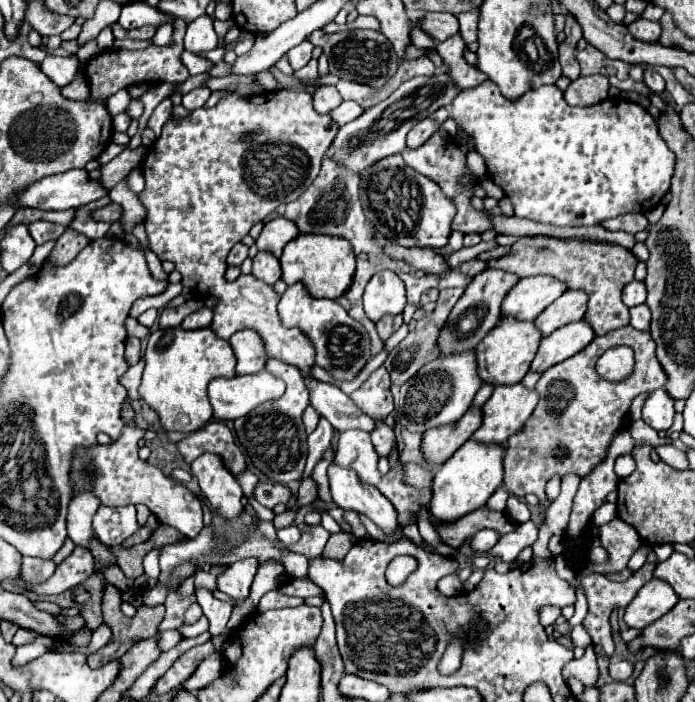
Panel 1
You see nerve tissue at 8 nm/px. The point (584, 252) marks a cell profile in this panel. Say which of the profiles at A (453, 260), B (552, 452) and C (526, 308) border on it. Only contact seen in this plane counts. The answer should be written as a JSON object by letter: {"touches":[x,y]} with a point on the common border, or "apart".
{"A":{"touches":[465,261]},"B":{"touches":[611,330]},"C":{"touches":[549,276]}}

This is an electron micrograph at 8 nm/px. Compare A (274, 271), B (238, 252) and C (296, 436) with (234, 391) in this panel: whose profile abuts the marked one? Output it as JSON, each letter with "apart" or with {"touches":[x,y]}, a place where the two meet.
{"A":"apart","B":"apart","C":{"touches":[270,400]}}

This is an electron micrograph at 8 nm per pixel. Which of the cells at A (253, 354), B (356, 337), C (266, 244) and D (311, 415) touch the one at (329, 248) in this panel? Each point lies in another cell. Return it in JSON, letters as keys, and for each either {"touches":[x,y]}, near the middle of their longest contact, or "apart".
{"A":"apart","B":{"touches":[309,293]},"C":{"touches":[287,243]},"D":"apart"}

